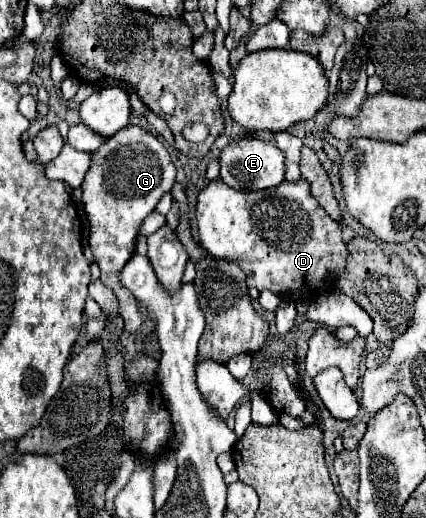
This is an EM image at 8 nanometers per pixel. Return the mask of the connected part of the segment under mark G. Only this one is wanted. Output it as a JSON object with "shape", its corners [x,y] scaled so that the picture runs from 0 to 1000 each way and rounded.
{"shape":[[[300,243],[277,251],[254,278],[235,282],[216,297],[216,320],[192,351],[192,390],[211,429],[211,479],[239,521],[239,548],[263,556],[282,579],[282,610],[291,618],[296,645],[329,641],[338,618],[319,575],[286,552],[282,525],[319,486],[329,432],[366,402],[371,386],[399,371],[408,347],[413,324],[385,278],[347,251]]]}

